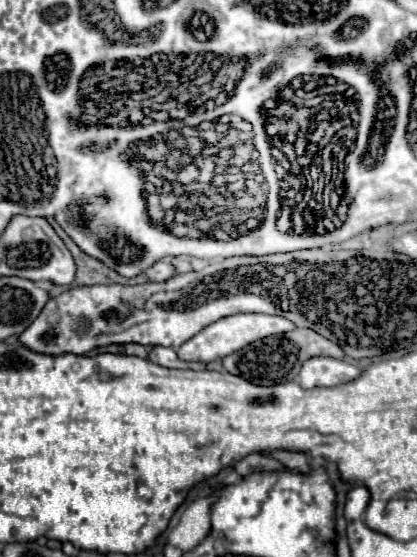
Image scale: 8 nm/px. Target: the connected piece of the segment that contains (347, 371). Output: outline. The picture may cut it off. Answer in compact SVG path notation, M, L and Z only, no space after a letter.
M314 357L302 365L300 385L304 389L334 387L334 385L350 383L350 381L358 379L360 375L362 375L362 369L358 369L352 363L332 359L332 357Z

